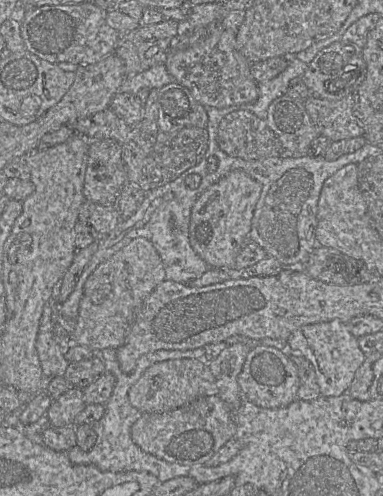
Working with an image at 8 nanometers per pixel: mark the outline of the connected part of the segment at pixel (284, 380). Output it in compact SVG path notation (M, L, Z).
M260 345L249 350L237 381L243 396L262 408L282 408L297 400L297 369L289 356L270 346Z

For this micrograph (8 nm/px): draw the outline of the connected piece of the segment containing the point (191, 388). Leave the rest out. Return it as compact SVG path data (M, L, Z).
M176 359L157 362L147 368L129 389L128 398L141 413L161 413L180 408L187 403L219 393L215 377L200 359Z

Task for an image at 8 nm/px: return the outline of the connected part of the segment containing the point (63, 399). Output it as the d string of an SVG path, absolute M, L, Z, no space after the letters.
M71 387L52 403L47 411L51 426L71 426L85 408L83 389Z

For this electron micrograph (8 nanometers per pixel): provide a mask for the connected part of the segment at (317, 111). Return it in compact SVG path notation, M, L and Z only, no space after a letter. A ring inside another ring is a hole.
M356 95L338 101L316 97L304 100L304 106L319 135L332 142L364 136L364 128L353 113Z

